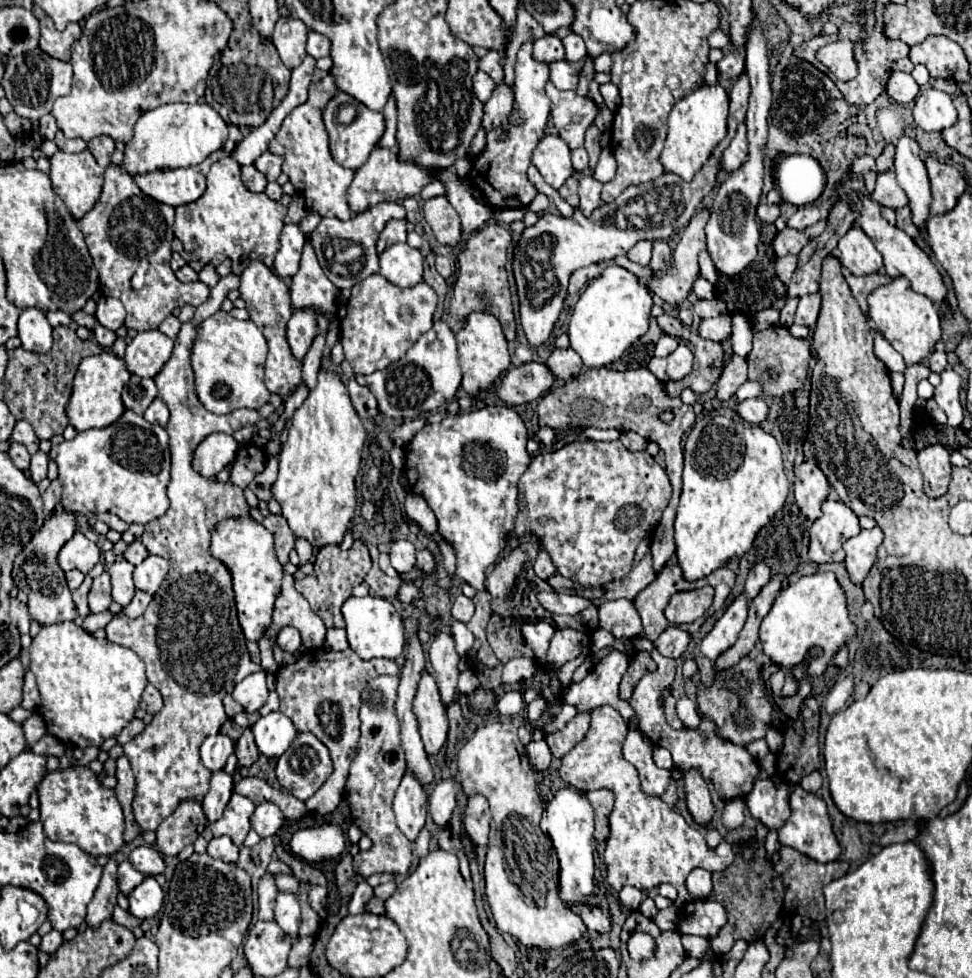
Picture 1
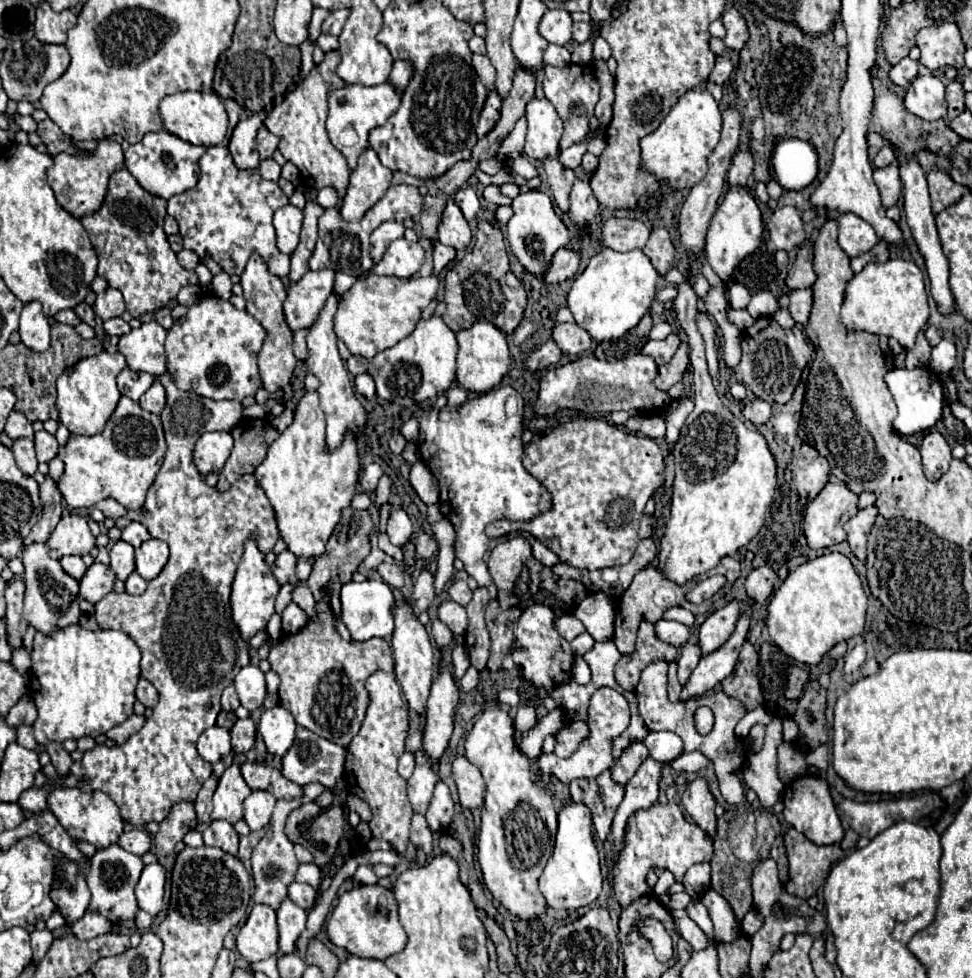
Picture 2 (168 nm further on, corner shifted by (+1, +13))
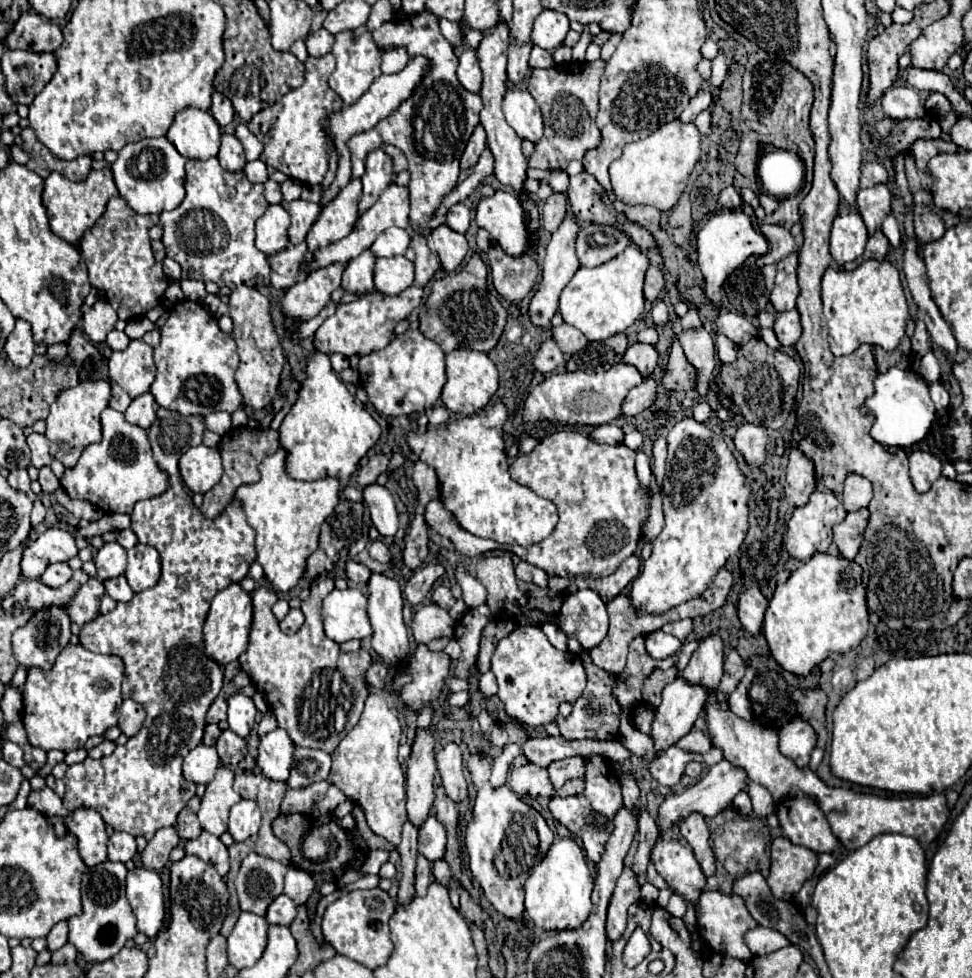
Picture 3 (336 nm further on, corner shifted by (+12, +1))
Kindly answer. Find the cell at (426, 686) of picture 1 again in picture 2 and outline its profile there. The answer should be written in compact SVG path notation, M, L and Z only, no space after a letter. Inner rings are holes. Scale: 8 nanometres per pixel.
M397 600L395 608L395 632L393 632L393 658L395 658L395 670L397 670L397 680L403 688L403 694L409 702L409 708L415 710L419 716L425 714L427 708L427 698L431 690L431 680L435 672L435 658L433 658L433 648L429 642L429 636L425 632L425 626L411 614L411 608L405 600Z

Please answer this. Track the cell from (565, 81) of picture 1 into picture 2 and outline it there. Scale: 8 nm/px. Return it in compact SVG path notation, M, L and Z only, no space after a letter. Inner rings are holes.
M549 44L545 54L543 54L543 62L551 64L551 66L559 66L565 68L571 64L571 54L565 46L557 46L557 44Z

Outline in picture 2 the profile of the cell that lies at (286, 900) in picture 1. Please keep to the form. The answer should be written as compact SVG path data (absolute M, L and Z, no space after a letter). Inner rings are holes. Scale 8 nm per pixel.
M287 896L277 910L277 924L279 924L279 952L281 954L295 952L295 940L305 930L307 912Z

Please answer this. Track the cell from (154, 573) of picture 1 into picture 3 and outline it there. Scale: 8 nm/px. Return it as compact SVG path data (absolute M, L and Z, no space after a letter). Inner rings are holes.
M136 544L132 550L128 550L126 580L134 592L152 588L160 580L158 550L146 544Z

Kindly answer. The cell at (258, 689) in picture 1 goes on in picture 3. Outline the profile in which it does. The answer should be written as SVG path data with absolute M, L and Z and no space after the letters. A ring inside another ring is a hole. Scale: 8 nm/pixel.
M242 692L228 698L228 724L230 730L236 732L240 738L246 738L250 734L250 728L254 726L254 714L256 706L252 698L244 696Z

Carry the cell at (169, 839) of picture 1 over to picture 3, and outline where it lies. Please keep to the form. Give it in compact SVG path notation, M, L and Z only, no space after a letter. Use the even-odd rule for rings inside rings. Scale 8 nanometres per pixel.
M160 828L154 838L148 842L148 846L142 852L142 862L150 870L160 870L168 862L168 856L172 848L178 844L178 834L176 828Z

